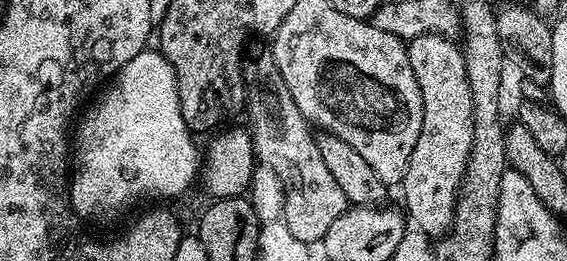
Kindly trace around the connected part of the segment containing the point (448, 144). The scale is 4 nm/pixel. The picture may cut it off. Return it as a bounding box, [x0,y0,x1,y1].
[402,34,474,236]

